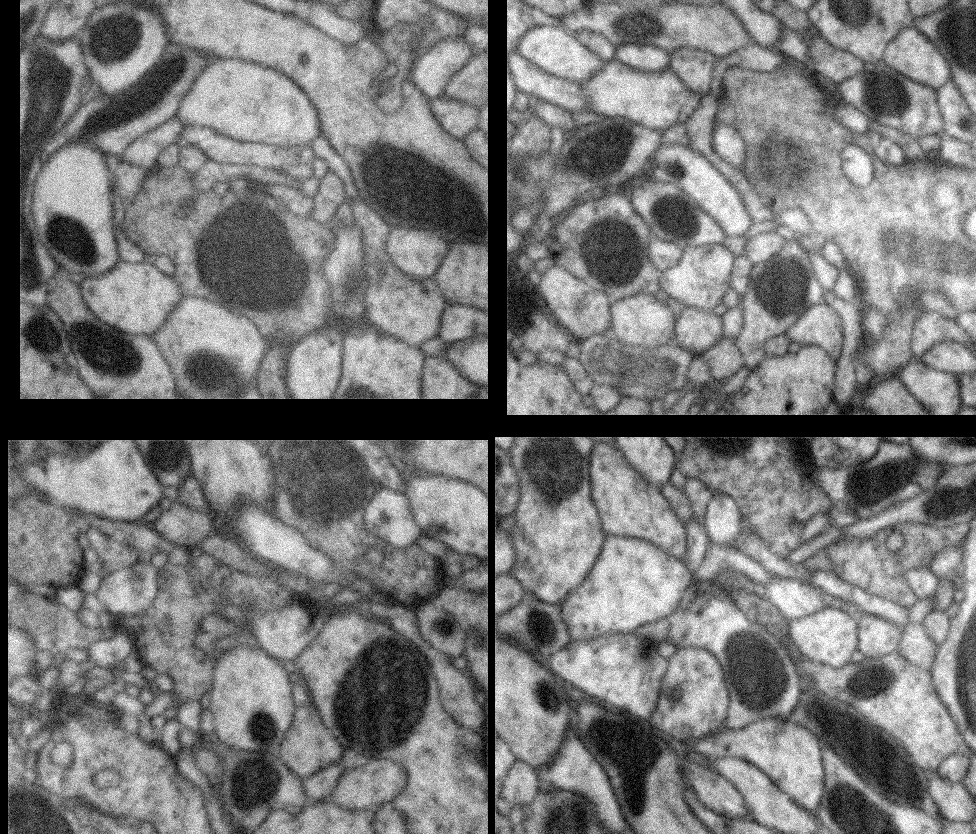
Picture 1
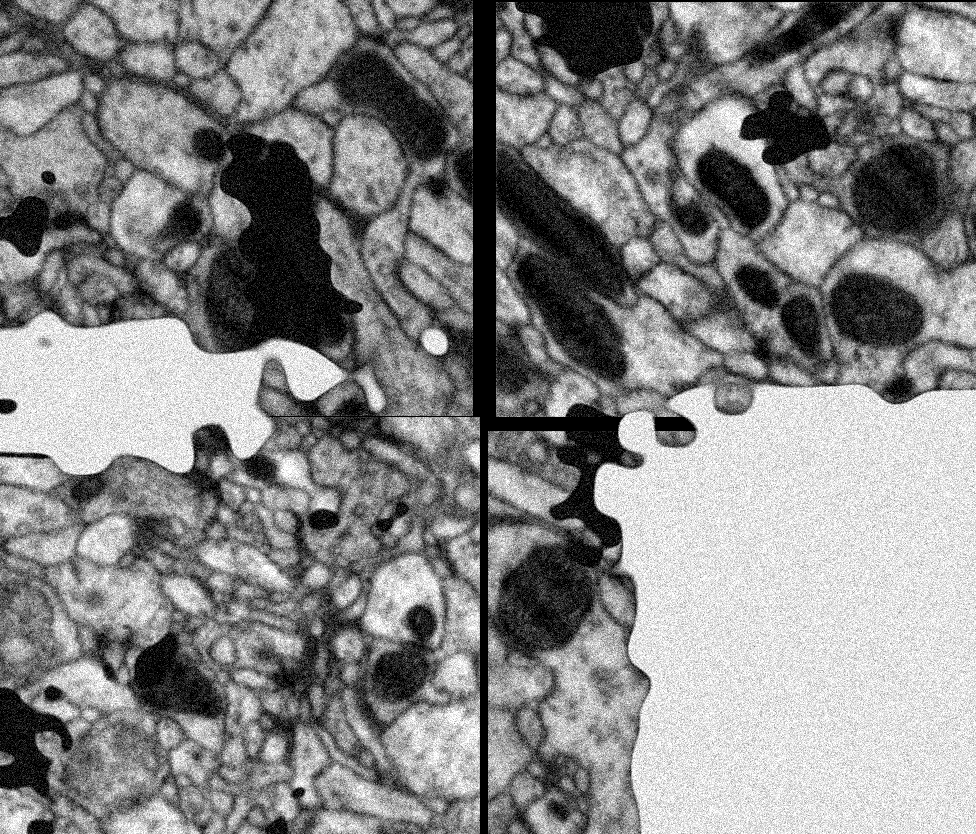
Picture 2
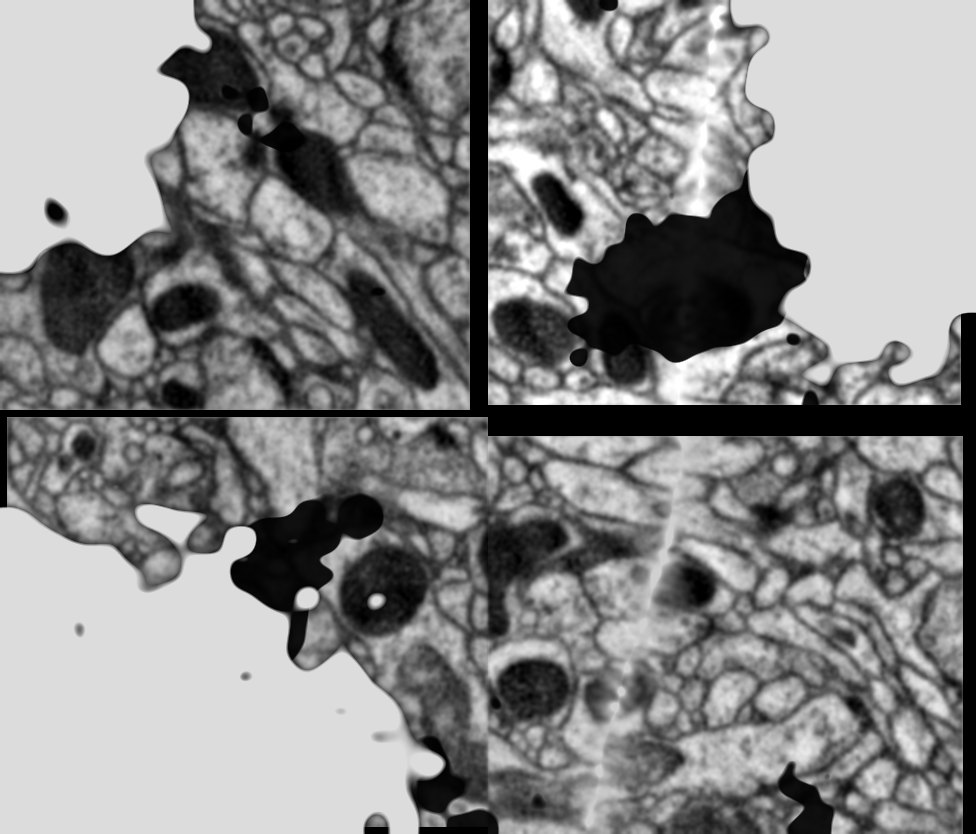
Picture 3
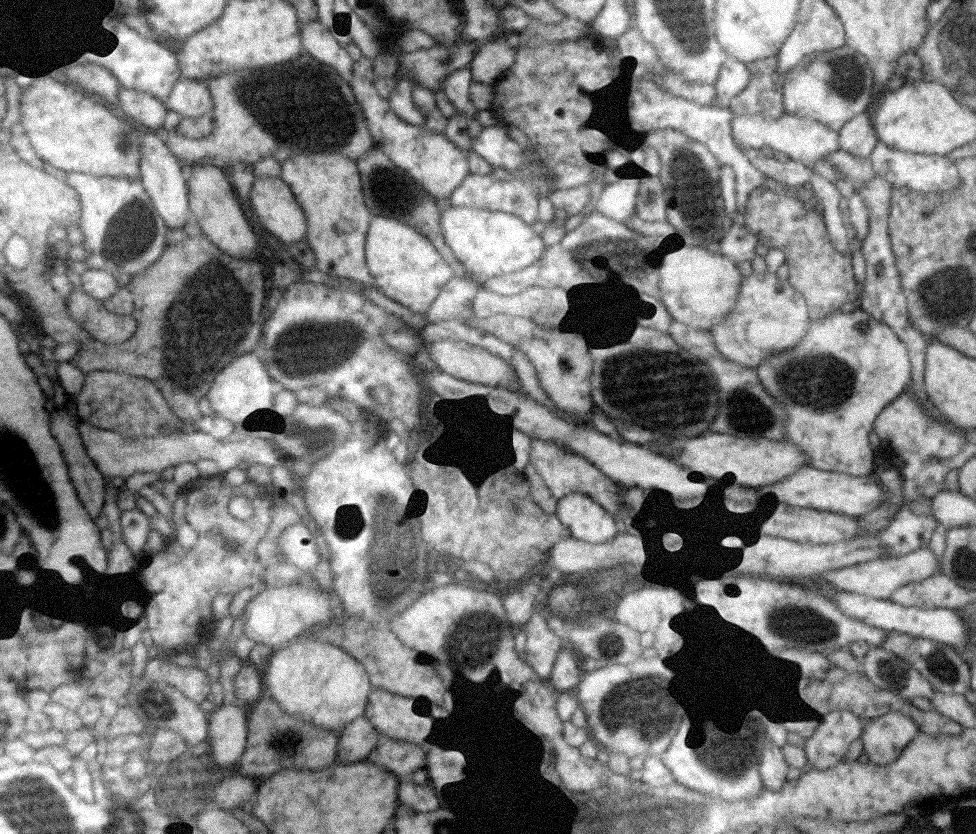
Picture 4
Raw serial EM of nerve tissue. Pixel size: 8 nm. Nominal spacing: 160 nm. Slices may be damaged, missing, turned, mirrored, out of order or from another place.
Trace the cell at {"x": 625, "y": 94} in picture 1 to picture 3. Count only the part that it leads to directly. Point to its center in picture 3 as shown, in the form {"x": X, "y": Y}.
{"x": 718, "y": 456}

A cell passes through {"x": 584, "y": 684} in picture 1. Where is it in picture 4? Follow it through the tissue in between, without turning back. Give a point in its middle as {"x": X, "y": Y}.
{"x": 275, "y": 206}

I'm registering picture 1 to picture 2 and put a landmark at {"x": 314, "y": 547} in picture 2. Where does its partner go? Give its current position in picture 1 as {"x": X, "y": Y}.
{"x": 156, "y": 669}

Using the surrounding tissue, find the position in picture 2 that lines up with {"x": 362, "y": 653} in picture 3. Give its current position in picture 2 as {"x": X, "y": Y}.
{"x": 533, "y": 668}

